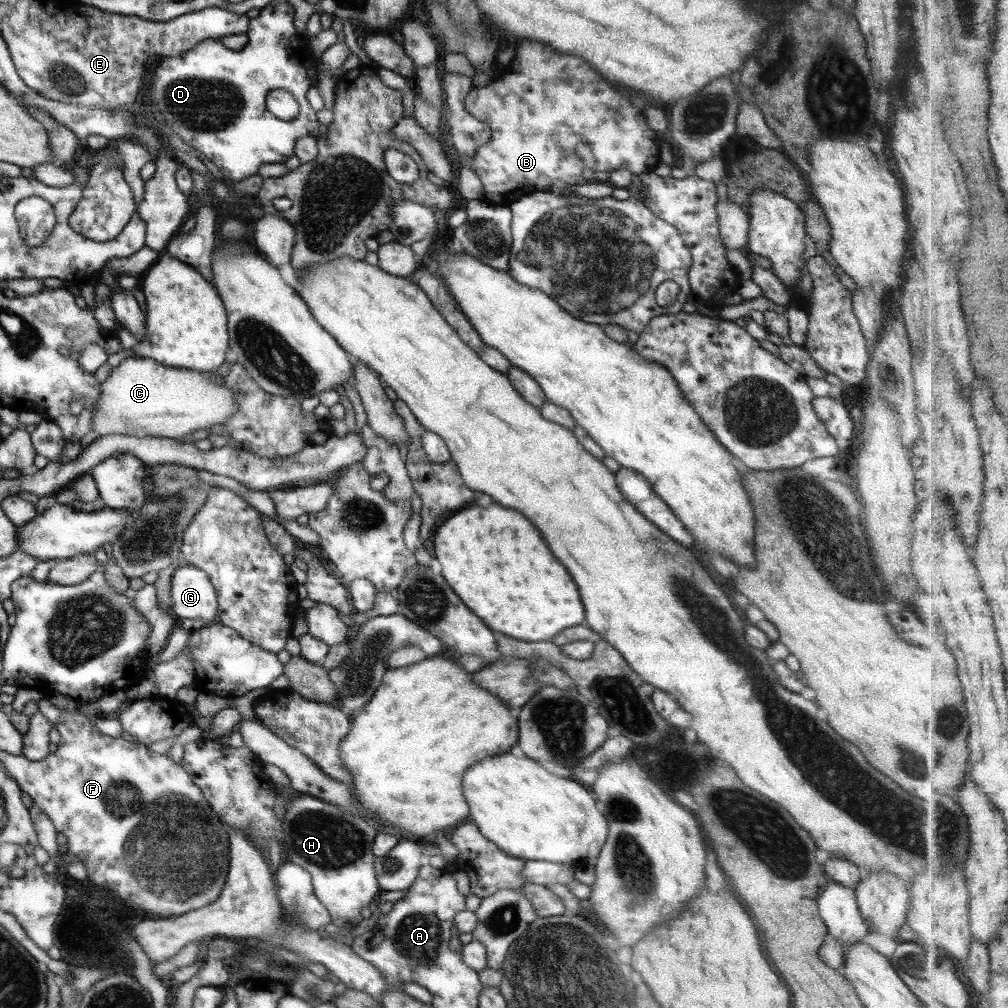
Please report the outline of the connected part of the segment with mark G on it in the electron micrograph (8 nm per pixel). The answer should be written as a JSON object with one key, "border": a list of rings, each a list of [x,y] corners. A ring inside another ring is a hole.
{"border":[[[184,562],[173,572],[170,580],[170,612],[177,620],[216,622],[217,593],[207,574]]]}

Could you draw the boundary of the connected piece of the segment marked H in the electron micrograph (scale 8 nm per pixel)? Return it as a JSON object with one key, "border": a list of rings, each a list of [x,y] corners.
{"border":[[[295,793],[283,806],[279,845],[281,856],[310,874],[315,896],[324,904],[330,923],[350,930],[359,924],[361,908],[375,903],[381,890],[376,881],[372,842],[376,835],[363,816],[323,802],[304,793]]]}

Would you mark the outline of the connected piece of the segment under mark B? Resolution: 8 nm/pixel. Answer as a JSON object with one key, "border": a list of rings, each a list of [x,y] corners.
{"border":[[[523,40],[515,52],[500,74],[489,78],[485,86],[473,86],[463,102],[465,112],[490,130],[489,141],[479,146],[468,162],[468,167],[475,172],[483,187],[479,201],[509,206],[530,192],[564,190],[581,183],[577,180],[581,178],[583,168],[601,170],[599,177],[618,168],[625,168],[633,174],[655,170],[662,145],[657,134],[649,130],[641,112],[633,108],[625,96],[615,92],[595,70],[591,70],[585,60],[555,54],[549,46],[531,40]]]}

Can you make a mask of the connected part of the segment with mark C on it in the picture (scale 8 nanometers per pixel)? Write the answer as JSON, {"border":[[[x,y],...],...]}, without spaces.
{"border":[[[127,357],[111,368],[106,379],[100,384],[100,393],[94,402],[90,416],[90,430],[95,436],[108,434],[124,434],[137,436],[153,436],[159,438],[181,439],[185,434],[193,434],[195,430],[208,431],[213,424],[222,424],[238,411],[236,392],[231,390],[221,378],[215,379],[209,374],[163,366],[153,359],[145,357]]]}

